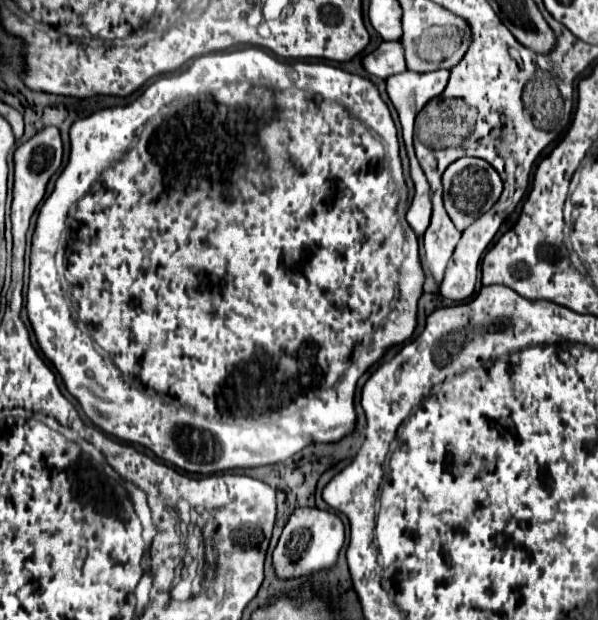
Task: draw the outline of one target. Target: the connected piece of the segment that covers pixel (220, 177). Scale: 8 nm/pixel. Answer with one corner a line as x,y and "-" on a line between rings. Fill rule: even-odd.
247,43
231,45
229,49
223,49
223,51
205,53
201,57
195,57
195,59
189,59
189,61
194,61
189,62
189,70
187,61
181,69
177,69
173,73
167,73
163,77
158,77
133,103
129,103
125,107
101,109
101,111
93,113
91,117
79,119
71,125
69,161
67,161
65,169
61,171
51,197
43,203
43,207
39,211
39,217
37,217
37,227
35,227
35,233
33,233
31,277
29,277
29,291
27,291
27,315
29,315
31,327
35,331
35,337
37,337
37,343
41,347
41,351
55,365
55,369
59,371
67,391
79,401
83,413
93,421
95,427
99,427
103,433
113,435
121,441
143,445
143,447
151,449
159,459
163,459
163,461
167,461
167,463
171,463
171,465
175,465
175,467
179,467
187,473
215,475
215,473
229,471
229,469
249,469
249,467
263,467
263,465
281,463
281,461
293,457
295,453
299,453
309,443
337,443
343,437
351,435
355,431
355,423
357,423
357,413
355,413
355,407
353,407
357,379
369,369
371,363
379,361
391,345
403,343
413,335
413,331
417,327
417,305
423,293
426,275
421,266
421,261
419,261
417,235
413,233
413,229
405,221
405,213
407,213
409,203
407,203
407,185
400,158
397,128
393,123
393,119
391,119
389,107
379,97
377,87
369,79
363,79
359,75
347,73
339,67
325,65
325,63
282,62
266,49
249,47
-
191,145
193,145
193,185
191,185
-
73,205
77,205
77,211
71,211
-
397,283
399,290
401,290
399,301
397,301
397,315
383,315
383,319
375,319
375,323
371,323
371,307
391,307
391,301
395,299
-
283,355
285,355
285,369
279,369
279,361
283,359

